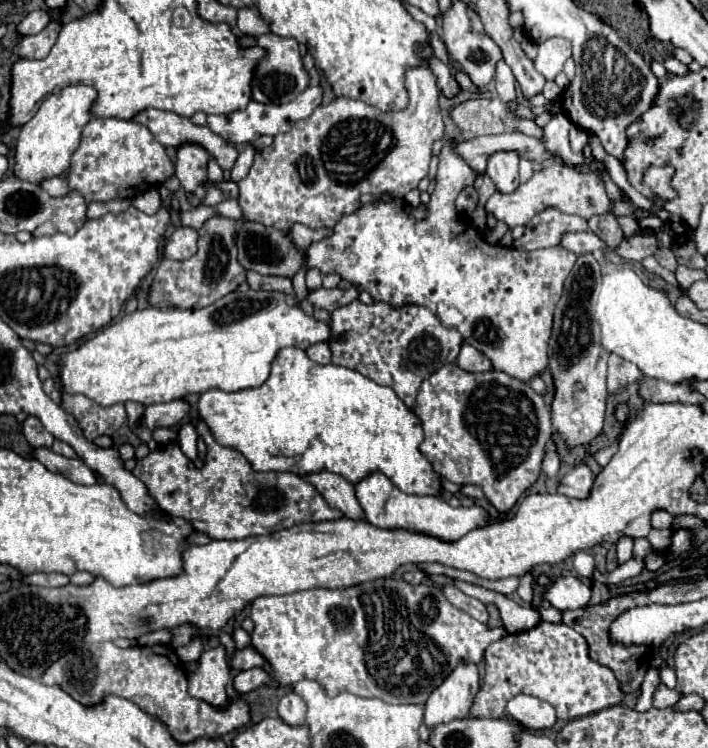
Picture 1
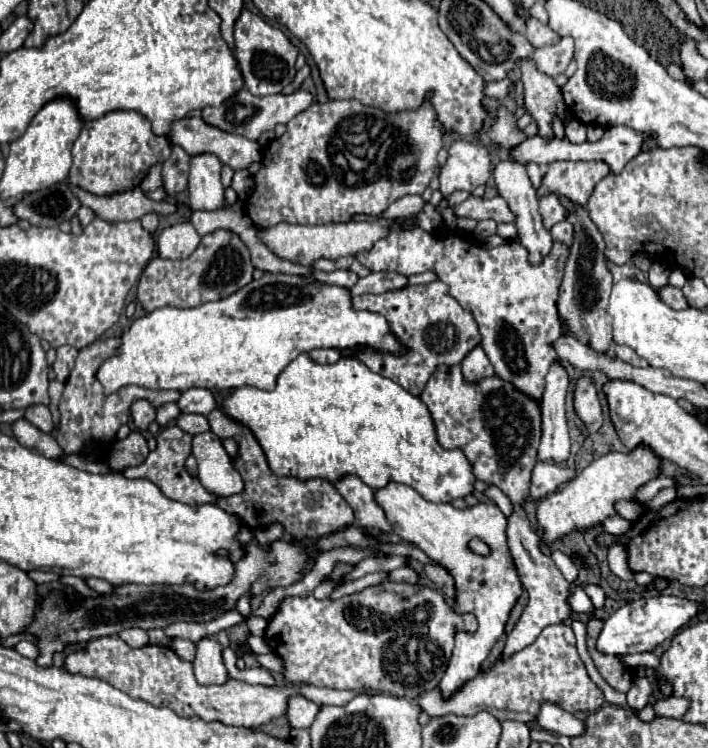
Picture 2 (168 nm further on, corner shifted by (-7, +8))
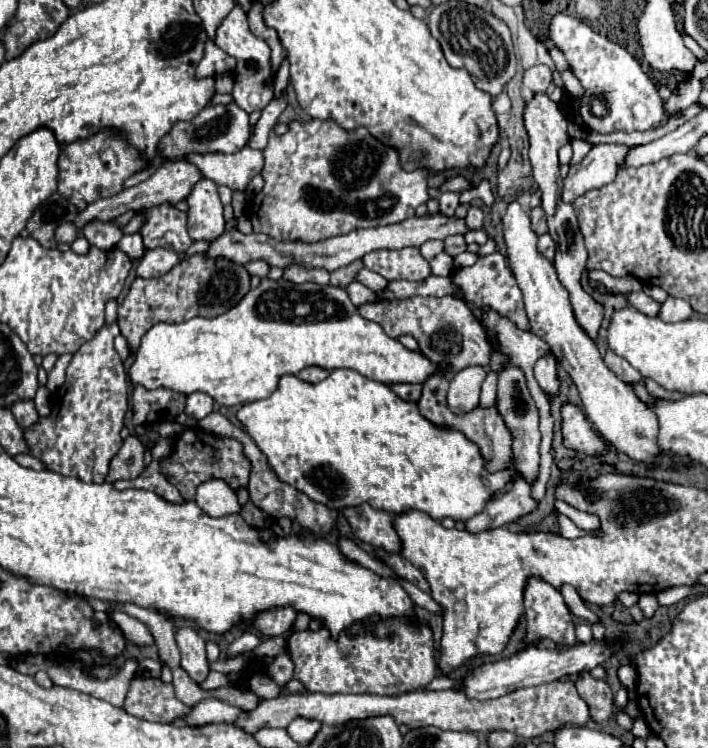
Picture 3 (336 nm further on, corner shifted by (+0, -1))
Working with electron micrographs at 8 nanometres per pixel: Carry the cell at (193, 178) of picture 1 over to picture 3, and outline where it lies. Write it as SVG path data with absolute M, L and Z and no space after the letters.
M202 178L194 184L188 202L188 234L192 240L214 240L224 232L222 202L216 184Z

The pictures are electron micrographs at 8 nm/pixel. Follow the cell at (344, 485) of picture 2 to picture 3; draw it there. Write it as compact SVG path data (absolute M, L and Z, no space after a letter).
M358 504L342 508L342 514L352 526L352 532L358 540L368 542L386 552L398 552L400 540L392 528L394 516L384 510L374 510L370 504Z

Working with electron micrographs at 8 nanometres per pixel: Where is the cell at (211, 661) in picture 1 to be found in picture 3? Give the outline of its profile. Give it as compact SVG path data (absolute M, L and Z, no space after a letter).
M182 628L176 632L176 642L180 648L180 666L194 682L202 684L210 672L204 640L192 628Z

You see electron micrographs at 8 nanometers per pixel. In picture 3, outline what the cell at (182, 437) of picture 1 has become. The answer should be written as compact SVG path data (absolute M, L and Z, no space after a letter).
M210 478L202 482L196 488L196 504L208 514L208 516L226 516L226 514L238 514L242 506L238 504L236 490L222 478Z

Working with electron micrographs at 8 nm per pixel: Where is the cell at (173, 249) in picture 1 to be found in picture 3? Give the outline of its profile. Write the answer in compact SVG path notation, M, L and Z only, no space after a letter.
M154 248L154 250L146 250L136 274L142 278L156 278L166 274L168 270L172 270L176 264L180 264L184 260L184 252L174 252L168 248Z

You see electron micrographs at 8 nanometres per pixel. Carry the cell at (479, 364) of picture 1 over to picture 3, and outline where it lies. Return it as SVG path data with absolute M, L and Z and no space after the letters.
M468 366L460 372L456 372L450 378L450 390L448 390L448 406L456 414L470 412L474 406L478 406L480 398L480 386L486 378L486 370L482 366Z

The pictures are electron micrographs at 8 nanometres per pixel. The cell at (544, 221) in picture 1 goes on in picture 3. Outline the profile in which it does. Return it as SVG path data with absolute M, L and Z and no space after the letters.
M532 208L530 210L530 220L532 220L532 230L540 236L548 232L548 224L546 224L546 214L542 208Z

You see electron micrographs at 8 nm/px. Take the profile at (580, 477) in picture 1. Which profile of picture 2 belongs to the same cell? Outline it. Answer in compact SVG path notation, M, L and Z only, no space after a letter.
M539 461L531 473L531 487L529 487L527 501L539 501L551 495L553 491L557 491L559 485L571 481L573 477L575 477L575 469L563 469L555 463Z

